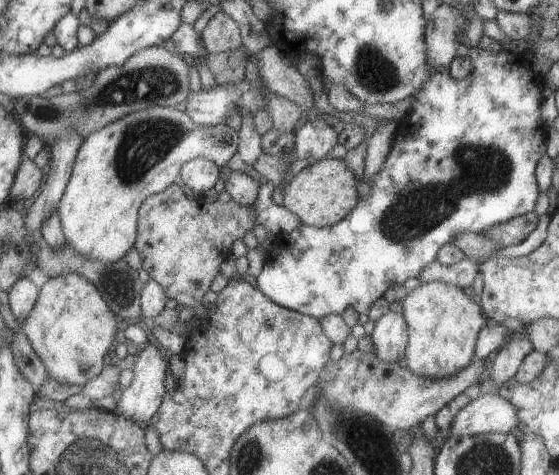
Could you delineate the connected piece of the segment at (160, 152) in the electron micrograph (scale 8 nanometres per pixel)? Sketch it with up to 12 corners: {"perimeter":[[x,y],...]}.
{"perimeter":[[175,107],[89,134],[58,206],[66,243],[113,264],[143,200],[204,157],[238,152],[226,125]]}

